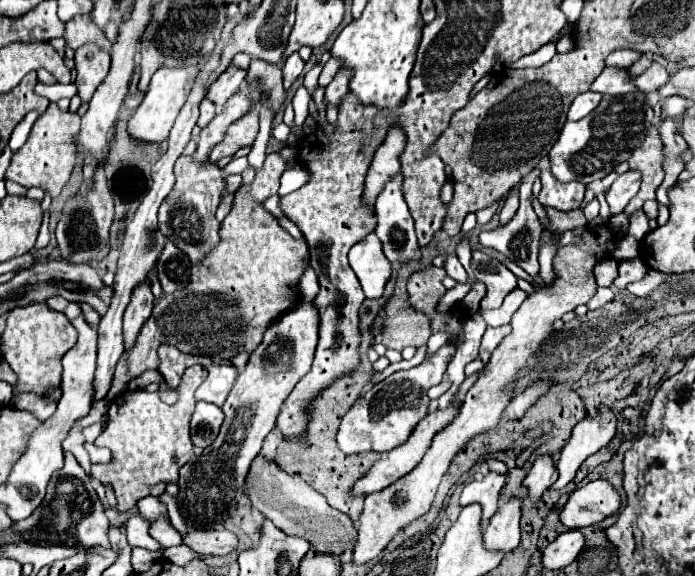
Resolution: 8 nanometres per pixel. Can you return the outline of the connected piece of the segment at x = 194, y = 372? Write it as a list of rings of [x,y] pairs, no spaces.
[[[191,366],[185,370],[177,388],[177,404],[169,406],[159,398],[159,392],[127,390],[111,400],[107,410],[107,426],[95,444],[107,446],[113,452],[113,460],[105,466],[91,466],[91,476],[101,484],[111,484],[117,496],[117,512],[129,512],[137,500],[145,496],[159,496],[169,482],[177,482],[179,468],[193,458],[193,444],[189,434],[189,422],[195,408],[195,390],[207,378],[203,366]]]

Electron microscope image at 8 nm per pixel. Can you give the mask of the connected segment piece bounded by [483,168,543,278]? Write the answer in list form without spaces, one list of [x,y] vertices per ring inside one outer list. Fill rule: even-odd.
[[[535,168],[531,174],[523,176],[521,184],[519,184],[519,210],[517,214],[513,216],[513,220],[507,224],[507,226],[501,226],[497,230],[489,230],[489,232],[483,232],[483,246],[491,246],[495,250],[499,250],[501,254],[505,254],[511,262],[515,262],[517,266],[521,266],[527,274],[531,274],[533,278],[539,274],[539,262],[537,262],[537,252],[539,252],[539,236],[543,232],[541,228],[541,222],[531,206],[531,184],[533,180],[539,176],[539,170]]]

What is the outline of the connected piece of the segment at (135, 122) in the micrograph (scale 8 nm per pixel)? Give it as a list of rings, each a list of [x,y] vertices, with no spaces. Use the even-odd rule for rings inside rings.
[[[185,66],[181,68],[159,68],[149,84],[149,90],[143,98],[143,102],[139,104],[139,108],[131,114],[129,118],[129,134],[137,140],[145,140],[145,142],[163,142],[169,136],[169,130],[179,114],[179,110],[183,108],[189,88],[191,88],[193,78],[189,76],[189,70]]]

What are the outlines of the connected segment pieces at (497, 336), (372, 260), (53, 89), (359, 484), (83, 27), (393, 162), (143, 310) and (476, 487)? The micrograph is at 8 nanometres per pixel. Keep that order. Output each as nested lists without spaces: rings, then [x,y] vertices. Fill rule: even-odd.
[[[501,326],[501,328],[487,328],[483,340],[481,340],[481,350],[479,350],[479,358],[483,360],[483,364],[489,362],[491,352],[499,346],[499,342],[511,332],[511,326]]]
[[[367,234],[348,253],[349,266],[355,272],[367,298],[379,298],[383,286],[391,276],[391,262],[383,254],[381,242],[375,234]]]
[[[39,82],[37,88],[35,88],[35,92],[37,92],[39,96],[45,96],[49,102],[57,102],[57,100],[61,100],[61,98],[73,98],[73,96],[77,94],[73,82],[69,82],[69,84],[57,82],[57,84],[53,84],[53,86],[45,86],[45,84]]]
[[[451,406],[451,410],[433,412],[433,414],[429,414],[427,418],[423,418],[423,420],[417,424],[417,428],[413,430],[411,438],[409,438],[403,446],[399,446],[399,448],[395,448],[395,450],[383,454],[381,460],[375,462],[375,464],[371,466],[371,470],[369,470],[363,478],[359,478],[359,480],[349,488],[349,496],[367,496],[367,494],[379,492],[379,490],[391,486],[397,478],[401,478],[401,476],[407,474],[409,470],[413,470],[413,468],[419,464],[419,458],[423,458],[423,454],[427,452],[427,446],[431,444],[431,438],[435,436],[435,432],[439,432],[439,428],[447,426],[447,422],[451,422],[451,418],[455,416],[455,412],[459,412],[459,410],[457,410],[455,406]]]
[[[77,14],[71,22],[67,22],[67,28],[65,28],[65,46],[67,48],[73,48],[77,50],[79,46],[83,44],[97,44],[101,46],[101,50],[111,50],[111,42],[107,40],[105,42],[105,34],[91,22],[91,18],[87,14]]]
[[[393,126],[371,160],[371,166],[369,166],[369,172],[365,178],[363,206],[373,208],[373,202],[377,198],[379,190],[383,188],[383,182],[387,178],[391,178],[391,174],[395,170],[399,170],[399,158],[405,150],[405,144],[407,144],[405,132],[399,126]]]
[[[141,282],[135,286],[131,294],[131,302],[123,314],[123,336],[125,336],[125,348],[131,348],[135,344],[135,338],[143,326],[143,322],[151,316],[155,298],[151,292],[151,284]]]
[[[489,472],[481,480],[469,482],[463,488],[459,502],[461,502],[461,506],[467,506],[467,504],[477,502],[483,508],[483,516],[481,518],[483,518],[483,522],[487,522],[497,512],[503,484],[505,484],[505,476],[495,474],[495,472]]]

